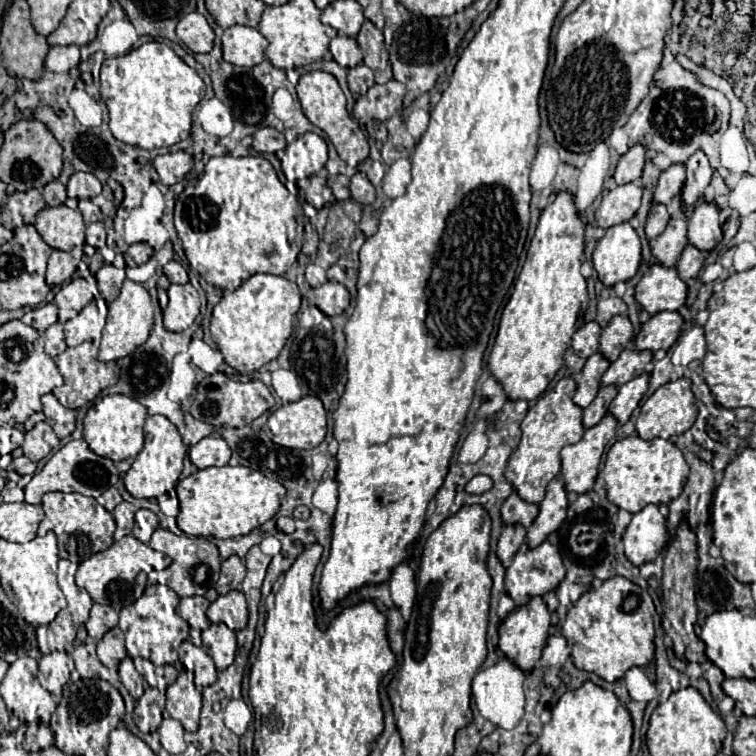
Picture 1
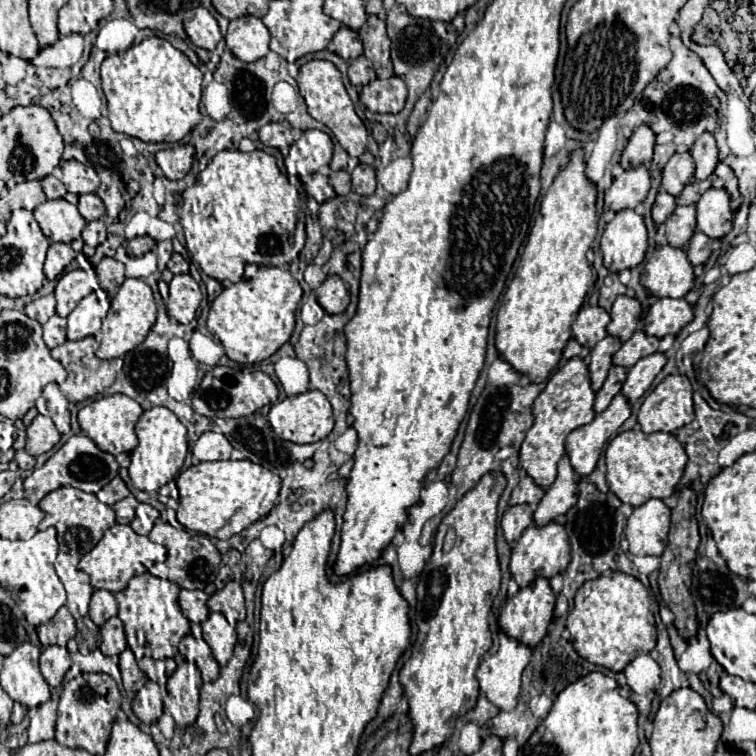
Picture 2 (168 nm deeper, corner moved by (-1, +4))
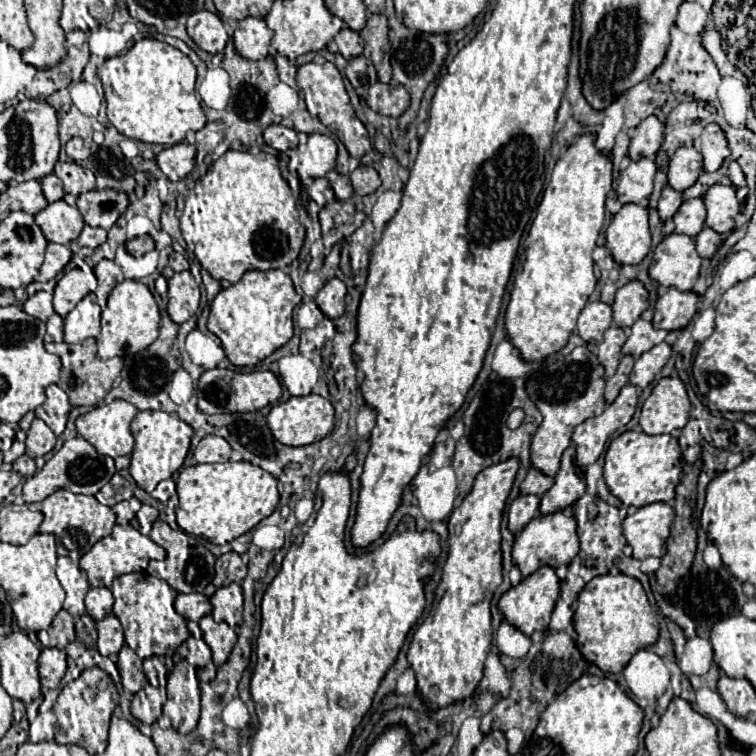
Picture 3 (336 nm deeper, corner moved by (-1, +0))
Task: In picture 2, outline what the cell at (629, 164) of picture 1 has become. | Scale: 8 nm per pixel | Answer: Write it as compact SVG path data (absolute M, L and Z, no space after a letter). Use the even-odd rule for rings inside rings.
M642 124L634 130L634 134L630 136L624 152L622 152L622 166L628 170L632 166L640 166L640 164L650 164L652 160L652 152L654 152L654 132L650 126Z

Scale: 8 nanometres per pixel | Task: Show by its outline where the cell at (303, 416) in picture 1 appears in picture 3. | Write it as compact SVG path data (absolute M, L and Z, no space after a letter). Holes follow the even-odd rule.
M308 394L308 396L288 398L284 402L274 404L266 420L278 442L282 442L286 446L306 446L306 444L322 440L324 436L328 436L334 430L334 408L332 408L330 400L326 400L318 394Z

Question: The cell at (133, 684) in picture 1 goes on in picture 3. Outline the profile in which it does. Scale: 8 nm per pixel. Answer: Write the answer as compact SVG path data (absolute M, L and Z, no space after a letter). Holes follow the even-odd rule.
M124 646L118 654L118 672L122 678L124 692L136 694L138 690L142 690L142 686L146 682L146 676L142 672L142 660L128 646Z

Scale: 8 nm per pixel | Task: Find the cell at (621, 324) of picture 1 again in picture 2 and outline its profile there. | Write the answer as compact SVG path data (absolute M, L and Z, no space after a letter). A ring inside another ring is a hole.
M618 296L614 300L614 306L612 306L612 322L608 324L608 334L612 336L618 336L622 342L626 342L634 330L638 328L638 320L640 320L640 312L642 312L642 306L638 302L638 298L634 296Z

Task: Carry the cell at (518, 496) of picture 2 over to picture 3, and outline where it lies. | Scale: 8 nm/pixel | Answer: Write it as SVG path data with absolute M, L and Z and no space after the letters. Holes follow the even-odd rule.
M530 468L528 474L526 474L526 478L524 478L524 482L520 484L520 494L534 494L534 496L542 498L544 492L552 486L552 482L554 482L554 478L544 476L542 472Z

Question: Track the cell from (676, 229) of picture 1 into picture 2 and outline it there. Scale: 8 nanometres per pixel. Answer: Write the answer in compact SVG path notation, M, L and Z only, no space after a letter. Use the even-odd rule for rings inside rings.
M676 206L672 216L664 222L670 246L684 248L696 230L696 206Z

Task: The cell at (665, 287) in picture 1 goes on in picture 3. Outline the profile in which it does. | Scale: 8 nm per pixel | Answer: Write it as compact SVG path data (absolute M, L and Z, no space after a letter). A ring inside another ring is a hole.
M670 234L656 246L648 274L664 288L676 286L676 290L692 290L700 264L702 258L694 248L694 240L684 234Z

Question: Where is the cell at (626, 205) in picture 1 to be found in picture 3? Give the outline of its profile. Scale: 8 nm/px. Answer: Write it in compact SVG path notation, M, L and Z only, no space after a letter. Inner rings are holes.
M642 158L638 162L630 162L630 166L620 174L620 182L616 186L616 196L620 204L638 204L648 198L652 192L652 182L656 174L654 160Z

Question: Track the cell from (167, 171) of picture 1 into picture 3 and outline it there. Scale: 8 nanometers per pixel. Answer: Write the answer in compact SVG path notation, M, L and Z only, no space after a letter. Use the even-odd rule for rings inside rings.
M188 142L164 148L158 156L158 166L164 172L164 176L172 182L184 180L192 168L194 168L194 160L196 160L196 148L190 146Z

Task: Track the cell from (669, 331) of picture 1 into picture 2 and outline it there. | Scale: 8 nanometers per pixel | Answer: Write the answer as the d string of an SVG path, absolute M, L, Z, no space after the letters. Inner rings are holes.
M658 298L646 316L644 332L658 338L666 334L676 336L692 318L692 304L688 304L684 298Z

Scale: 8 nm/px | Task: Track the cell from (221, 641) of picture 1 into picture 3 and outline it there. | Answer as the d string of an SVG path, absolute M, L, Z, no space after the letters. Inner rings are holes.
M204 616L200 620L200 630L204 634L204 642L212 650L214 664L222 666L236 644L236 632L226 622L214 622L212 616Z

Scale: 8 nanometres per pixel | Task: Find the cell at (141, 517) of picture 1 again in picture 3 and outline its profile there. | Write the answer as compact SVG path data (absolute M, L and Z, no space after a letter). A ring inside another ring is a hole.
M142 506L140 512L137 512L138 524L140 524L140 532L148 534L154 520L158 518L158 510L152 506Z

